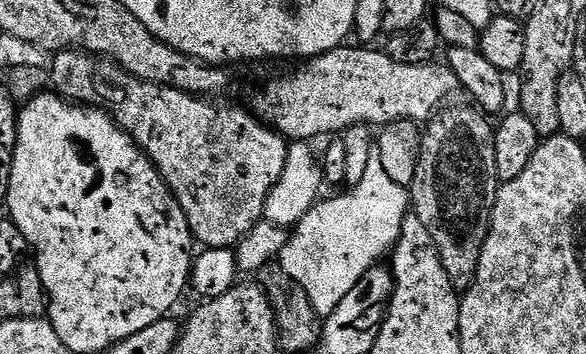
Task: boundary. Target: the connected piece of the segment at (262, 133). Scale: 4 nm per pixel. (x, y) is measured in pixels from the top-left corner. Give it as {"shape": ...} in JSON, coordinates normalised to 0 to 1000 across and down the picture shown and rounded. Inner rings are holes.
{"shape":[[[137,141],[92,155],[90,189],[84,195],[84,232],[89,257],[106,282],[183,316],[193,331],[195,350],[232,401],[282,508],[338,692],[350,701],[398,701],[449,621],[456,548],[462,548],[469,514],[480,500],[493,407],[486,387],[447,350],[437,328],[408,305],[375,305],[370,288],[357,277],[244,232],[222,215],[186,161]]]}

